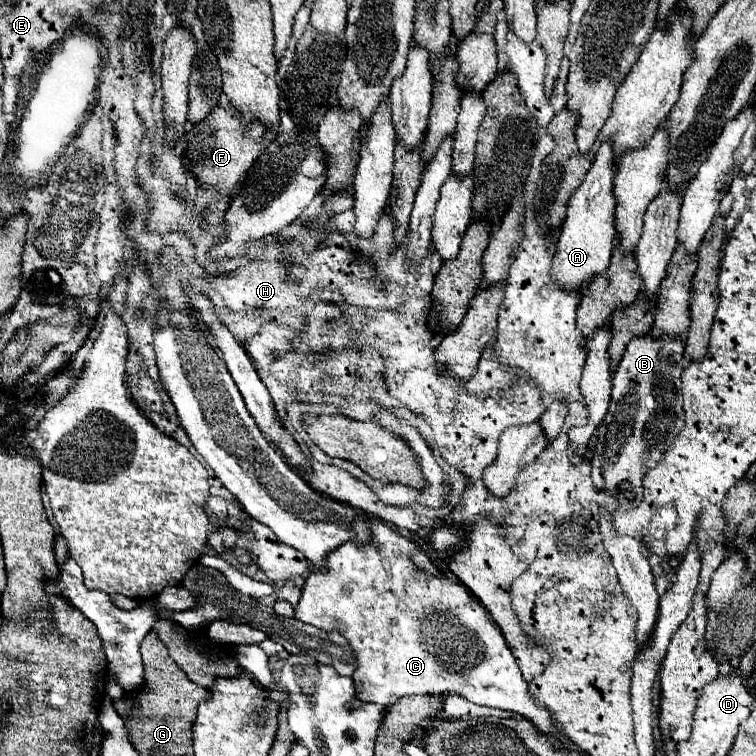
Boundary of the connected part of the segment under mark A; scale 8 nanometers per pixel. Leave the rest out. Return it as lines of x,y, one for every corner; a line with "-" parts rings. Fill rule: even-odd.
606,139
600,149
596,151
594,163
588,169
588,173
582,179
582,185
576,189
576,193
568,201
566,219
560,229
556,255
552,263
552,275
560,283
560,287
566,287
564,291
586,287
596,273
606,271
612,249
614,249
614,175
618,169
618,161
612,149
610,139

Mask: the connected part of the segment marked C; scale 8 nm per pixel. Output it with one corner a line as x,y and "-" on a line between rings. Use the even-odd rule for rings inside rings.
370,519
374,539
362,547
344,543
326,557
328,571
312,571
302,589
300,603
294,609
294,617
302,623
322,627
324,631
338,631
346,635
356,657
358,667
354,673
356,697
364,703
376,703
382,707
394,705
406,695
462,695
468,701
484,707
504,709
526,717
540,735
548,737
552,747
566,749
570,739
552,717
544,703
530,695
530,687
520,673
520,667
506,647
506,639
496,623
488,617
482,603
466,589
456,583
446,571
438,571
430,559
414,547
414,543
390,525

